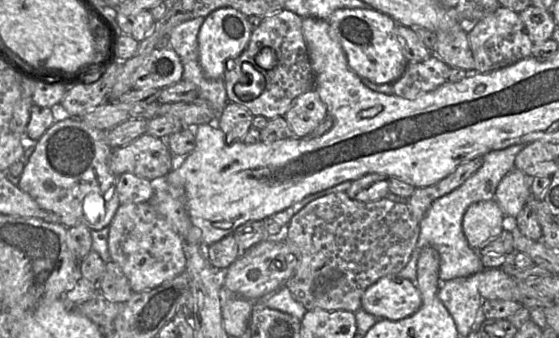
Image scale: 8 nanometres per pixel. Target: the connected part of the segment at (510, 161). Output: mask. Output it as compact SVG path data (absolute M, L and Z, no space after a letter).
M516 144L504 149L491 151L483 156L482 166L462 185L450 193L436 199L420 222L419 239L407 264L397 273L416 284L417 261L421 250L431 246L439 253L439 280L448 281L456 277L473 275L484 269L481 253L471 248L463 234L462 219L467 208L477 202L494 199L496 188L501 179L514 168L517 154L527 144Z

